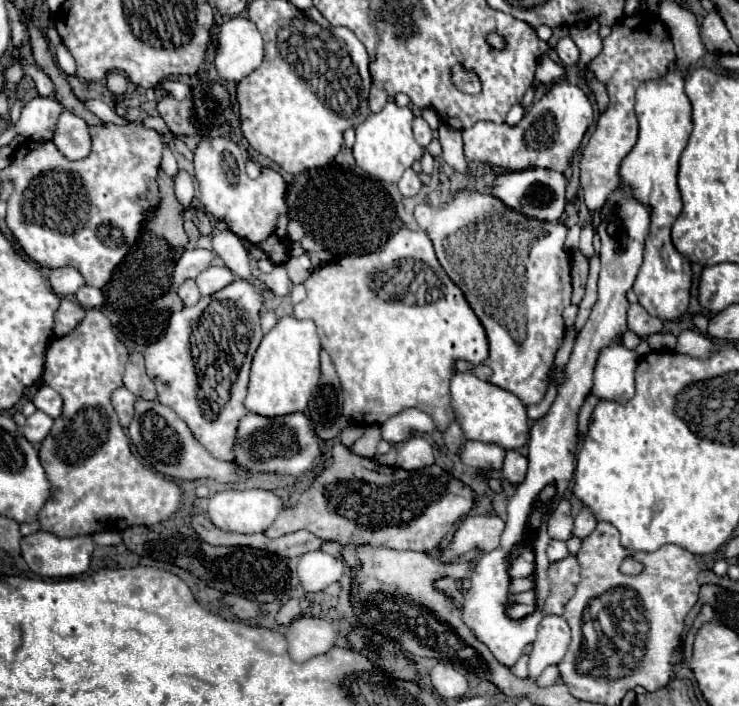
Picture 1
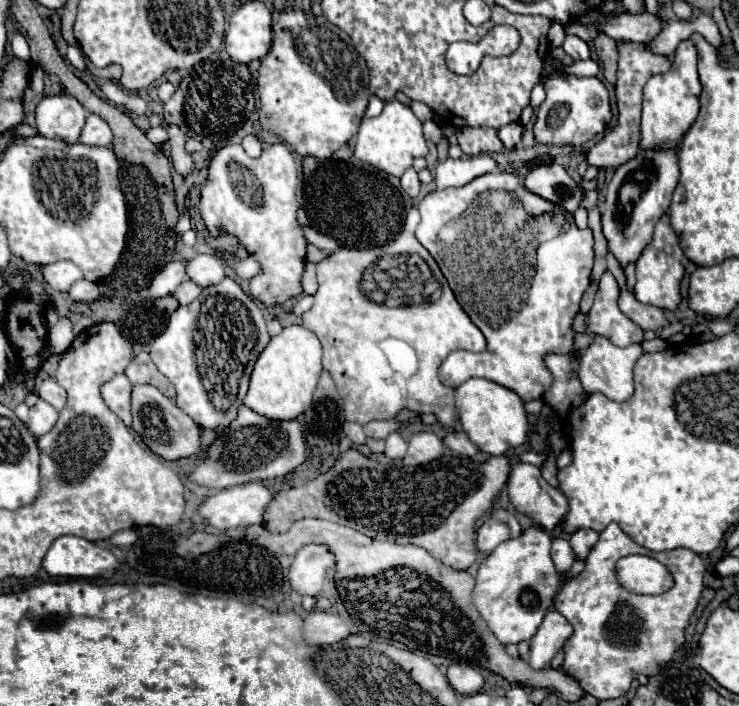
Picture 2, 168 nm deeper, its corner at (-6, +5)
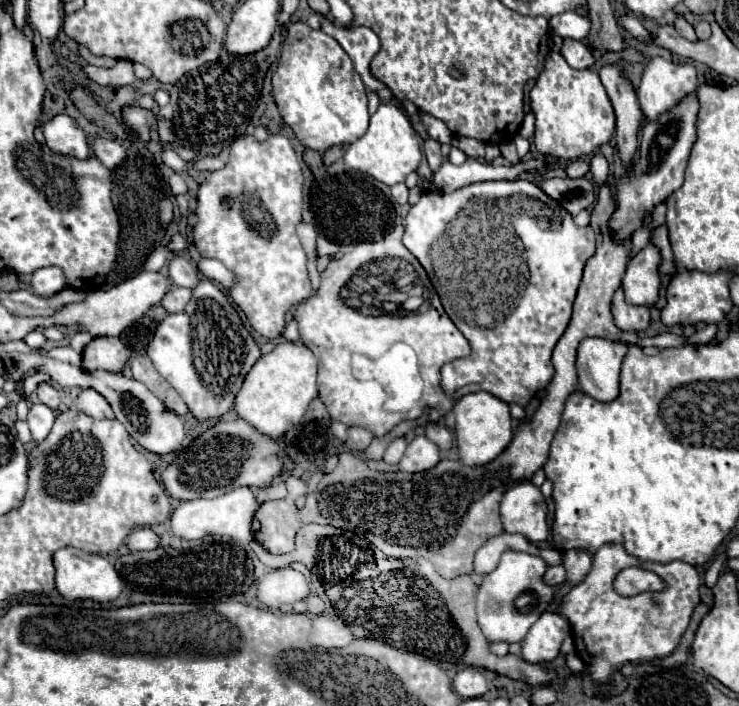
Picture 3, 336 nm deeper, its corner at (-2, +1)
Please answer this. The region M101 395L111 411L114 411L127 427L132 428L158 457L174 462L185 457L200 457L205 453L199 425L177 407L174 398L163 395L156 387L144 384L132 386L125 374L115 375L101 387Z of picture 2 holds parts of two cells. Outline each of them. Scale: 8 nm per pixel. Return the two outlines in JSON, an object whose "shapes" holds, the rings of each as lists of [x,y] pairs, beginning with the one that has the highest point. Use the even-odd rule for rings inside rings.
{"shapes":[[[[125,374],[115,375],[113,379],[104,383],[101,387],[101,395],[111,411],[114,411],[121,421],[131,428],[132,384]]],[[[151,385],[132,386],[132,431],[135,431],[151,451],[167,461],[201,456],[205,453],[201,443],[199,425],[177,407],[174,398],[163,395]]]]}

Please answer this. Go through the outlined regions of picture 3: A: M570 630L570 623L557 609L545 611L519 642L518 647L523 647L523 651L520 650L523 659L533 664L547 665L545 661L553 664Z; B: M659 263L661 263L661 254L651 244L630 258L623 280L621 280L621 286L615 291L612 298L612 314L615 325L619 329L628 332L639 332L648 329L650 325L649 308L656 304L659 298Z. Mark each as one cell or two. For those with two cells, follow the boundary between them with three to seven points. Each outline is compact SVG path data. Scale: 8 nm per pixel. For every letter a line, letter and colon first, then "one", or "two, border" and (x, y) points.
A: one
B: two, border (621, 287), (623, 297), (627, 302), (649, 306)

